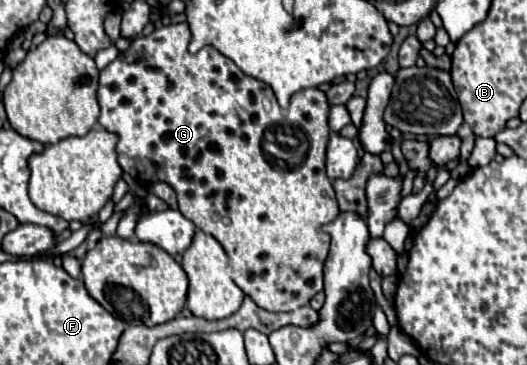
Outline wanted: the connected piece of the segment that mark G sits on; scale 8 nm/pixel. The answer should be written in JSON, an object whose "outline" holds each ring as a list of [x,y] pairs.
{"outline":[[[185,23],[157,27],[151,35],[137,37],[127,51],[119,53],[119,57],[113,63],[109,63],[99,77],[99,91],[97,91],[99,107],[101,107],[99,125],[119,137],[117,155],[123,171],[127,171],[133,179],[143,181],[147,185],[165,181],[175,189],[179,211],[187,219],[191,219],[201,231],[213,235],[223,245],[233,267],[233,281],[245,295],[249,295],[265,311],[295,311],[303,305],[309,305],[309,301],[319,291],[323,291],[323,265],[329,257],[329,241],[331,241],[329,233],[325,233],[323,227],[331,223],[339,213],[335,191],[331,187],[329,177],[325,175],[325,145],[331,135],[327,125],[329,105],[325,101],[325,93],[319,89],[297,91],[291,97],[289,107],[281,109],[277,105],[277,99],[273,97],[273,91],[267,85],[261,85],[261,81],[253,81],[253,77],[245,77],[237,69],[237,65],[233,65],[233,61],[229,61],[227,57],[221,57],[221,53],[217,53],[213,47],[205,47],[199,53],[191,55],[187,51],[189,39],[191,39],[191,33]]]}

